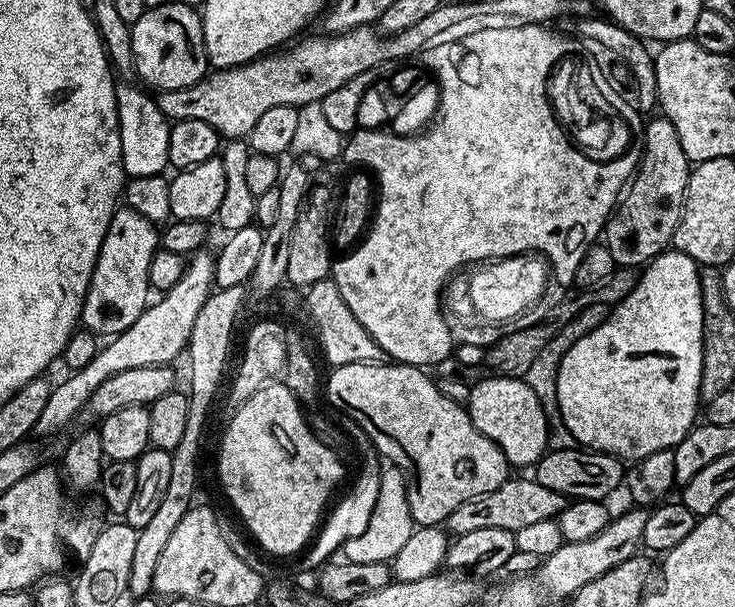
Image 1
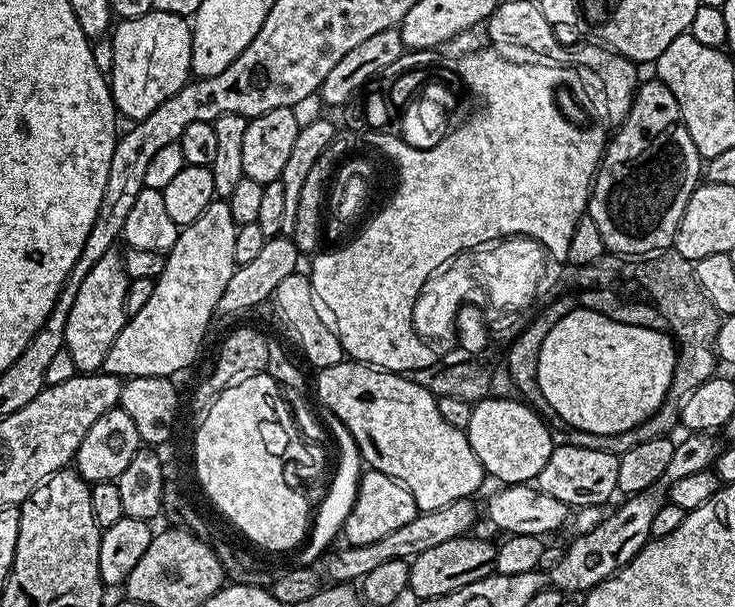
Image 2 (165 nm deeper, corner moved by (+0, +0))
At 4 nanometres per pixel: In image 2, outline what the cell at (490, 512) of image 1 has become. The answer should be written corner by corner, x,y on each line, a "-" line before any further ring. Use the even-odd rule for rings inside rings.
471,499
449,502
447,506
438,506
438,510
429,512
417,511
406,526
386,534
386,538
378,538
378,542
370,542
366,546
343,546
328,561
324,568
328,571
329,581
338,584
352,584
363,581
370,570
382,566
382,562
391,560
411,561
412,557
430,550
434,546
439,546
441,542
450,542
450,538
458,538
473,531
476,524
476,508
472,505

